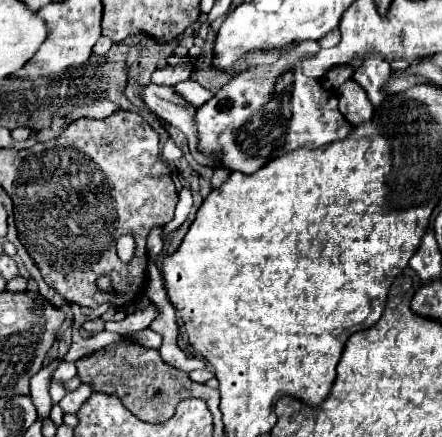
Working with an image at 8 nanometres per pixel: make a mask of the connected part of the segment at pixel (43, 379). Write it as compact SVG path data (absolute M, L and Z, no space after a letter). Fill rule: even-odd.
M59 357L53 359L49 365L41 367L39 373L35 373L35 375L31 377L31 397L33 397L33 403L35 403L35 407L37 407L37 413L39 413L43 419L49 417L49 411L51 411L51 405L53 405L53 401L51 401L51 397L49 397L49 385L51 385L51 375L53 375L53 371L59 367L61 361L63 361L63 359L59 359Z

